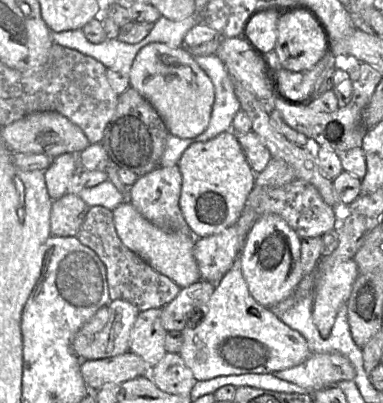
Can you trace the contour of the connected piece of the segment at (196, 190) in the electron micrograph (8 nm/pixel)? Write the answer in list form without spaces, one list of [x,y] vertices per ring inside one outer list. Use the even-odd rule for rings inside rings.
[[[232,129],[210,140],[192,143],[181,155],[178,167],[182,174],[179,205],[190,232],[201,238],[232,226],[244,209],[256,176]]]

